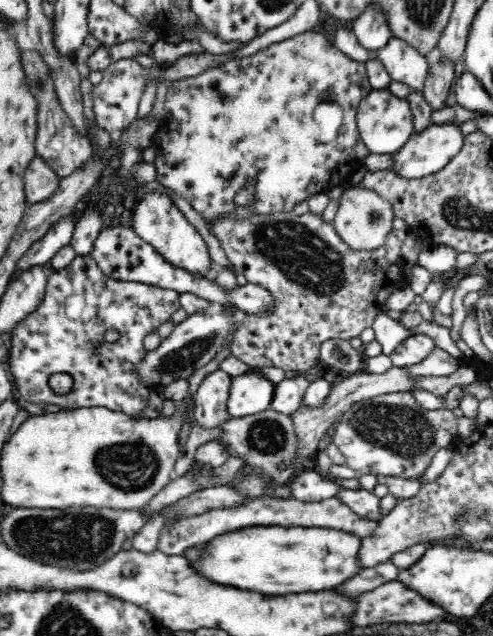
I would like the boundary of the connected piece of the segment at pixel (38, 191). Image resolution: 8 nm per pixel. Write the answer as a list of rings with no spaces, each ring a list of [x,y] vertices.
[[[36,153],[24,173],[27,204],[42,203],[48,197],[52,197],[54,191],[57,191],[61,178],[60,174],[52,166],[48,166],[48,163]]]

